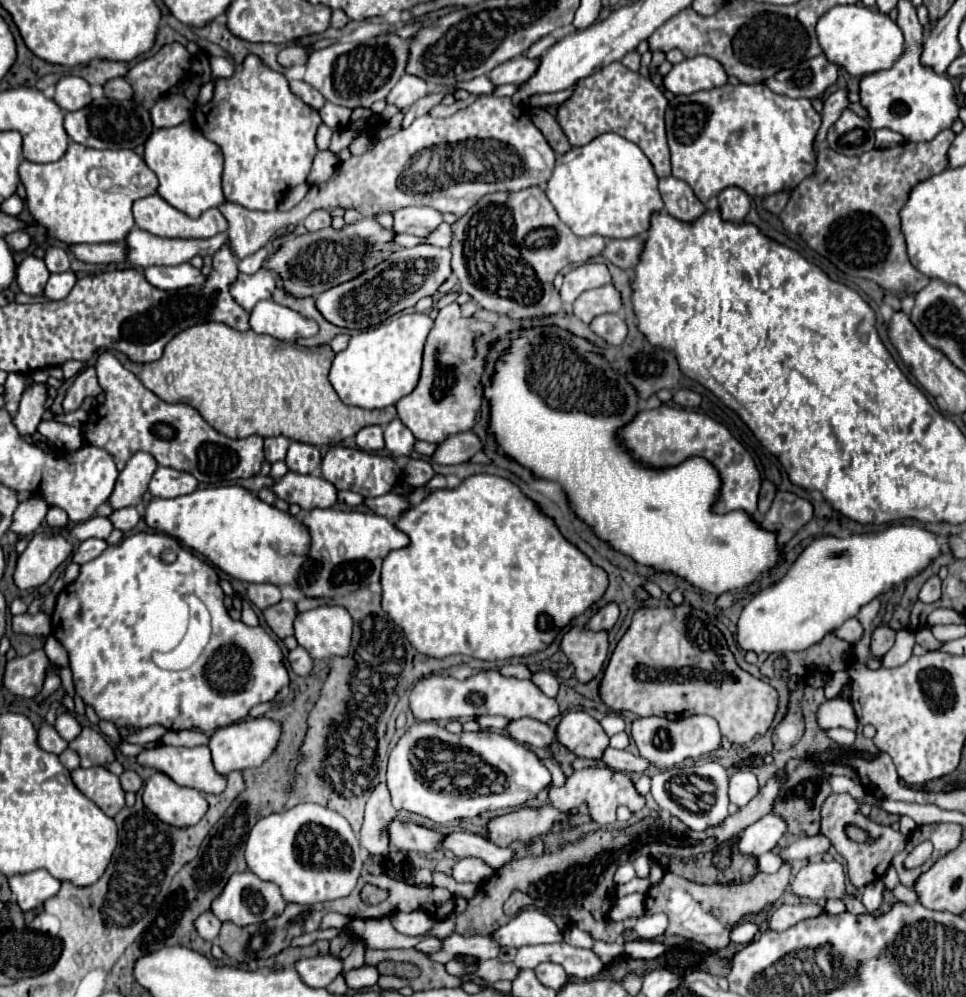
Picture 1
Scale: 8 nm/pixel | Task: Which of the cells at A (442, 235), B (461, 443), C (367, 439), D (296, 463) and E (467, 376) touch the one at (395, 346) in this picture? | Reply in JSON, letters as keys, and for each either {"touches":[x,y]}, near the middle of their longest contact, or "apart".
{"A":"apart","B":"apart","C":"apart","D":"apart","E":{"touches":[420,365]}}

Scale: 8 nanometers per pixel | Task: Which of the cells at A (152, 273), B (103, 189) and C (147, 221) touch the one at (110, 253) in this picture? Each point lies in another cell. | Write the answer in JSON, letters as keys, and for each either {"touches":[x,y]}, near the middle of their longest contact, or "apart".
{"A":"apart","B":{"touches":[94,243]},"C":"apart"}

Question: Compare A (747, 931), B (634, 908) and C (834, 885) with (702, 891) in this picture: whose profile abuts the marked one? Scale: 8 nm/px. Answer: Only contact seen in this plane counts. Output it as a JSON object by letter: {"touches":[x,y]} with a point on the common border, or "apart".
{"A":{"touches":[731,932]},"B":{"touches":[644,904]},"C":{"touches":[790,880]}}

